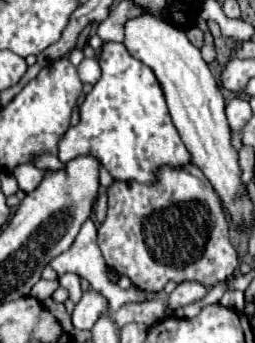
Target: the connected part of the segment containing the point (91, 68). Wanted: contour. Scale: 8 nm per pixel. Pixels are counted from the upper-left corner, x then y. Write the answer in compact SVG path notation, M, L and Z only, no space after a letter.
M83 58L83 62L77 66L81 82L95 84L97 78L101 78L101 68L97 64L97 58Z

